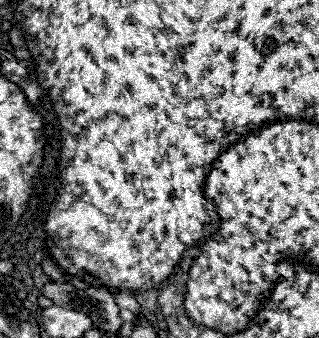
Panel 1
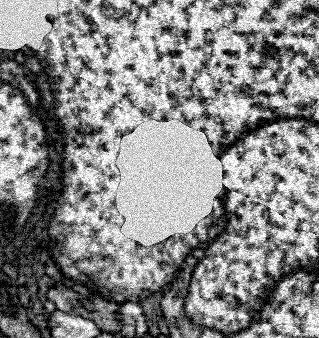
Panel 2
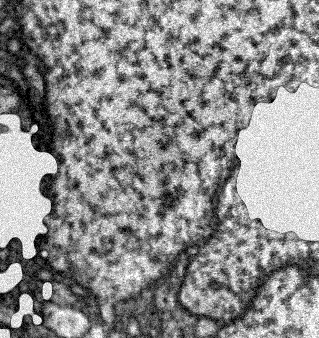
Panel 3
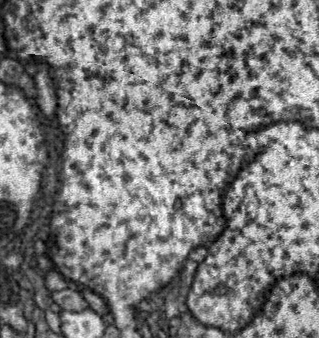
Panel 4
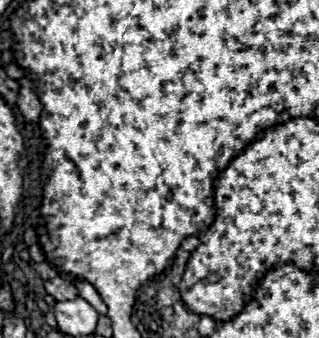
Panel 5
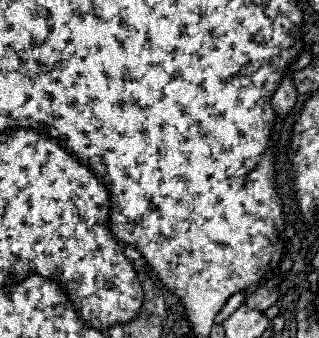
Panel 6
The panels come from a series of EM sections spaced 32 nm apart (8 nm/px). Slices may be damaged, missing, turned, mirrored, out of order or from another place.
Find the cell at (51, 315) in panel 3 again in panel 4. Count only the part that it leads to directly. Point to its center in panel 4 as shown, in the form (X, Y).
(85, 329)

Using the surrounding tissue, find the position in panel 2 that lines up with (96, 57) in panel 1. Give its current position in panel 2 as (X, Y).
(94, 70)

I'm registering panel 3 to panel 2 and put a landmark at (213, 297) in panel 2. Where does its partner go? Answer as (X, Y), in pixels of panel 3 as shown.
(207, 288)

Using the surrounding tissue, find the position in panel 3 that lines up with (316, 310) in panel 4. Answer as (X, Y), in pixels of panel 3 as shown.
(306, 304)

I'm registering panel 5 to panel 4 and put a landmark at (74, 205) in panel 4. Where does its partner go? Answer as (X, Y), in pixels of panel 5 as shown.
(66, 193)

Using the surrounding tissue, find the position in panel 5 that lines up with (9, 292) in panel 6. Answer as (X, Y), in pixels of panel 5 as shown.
(313, 283)

